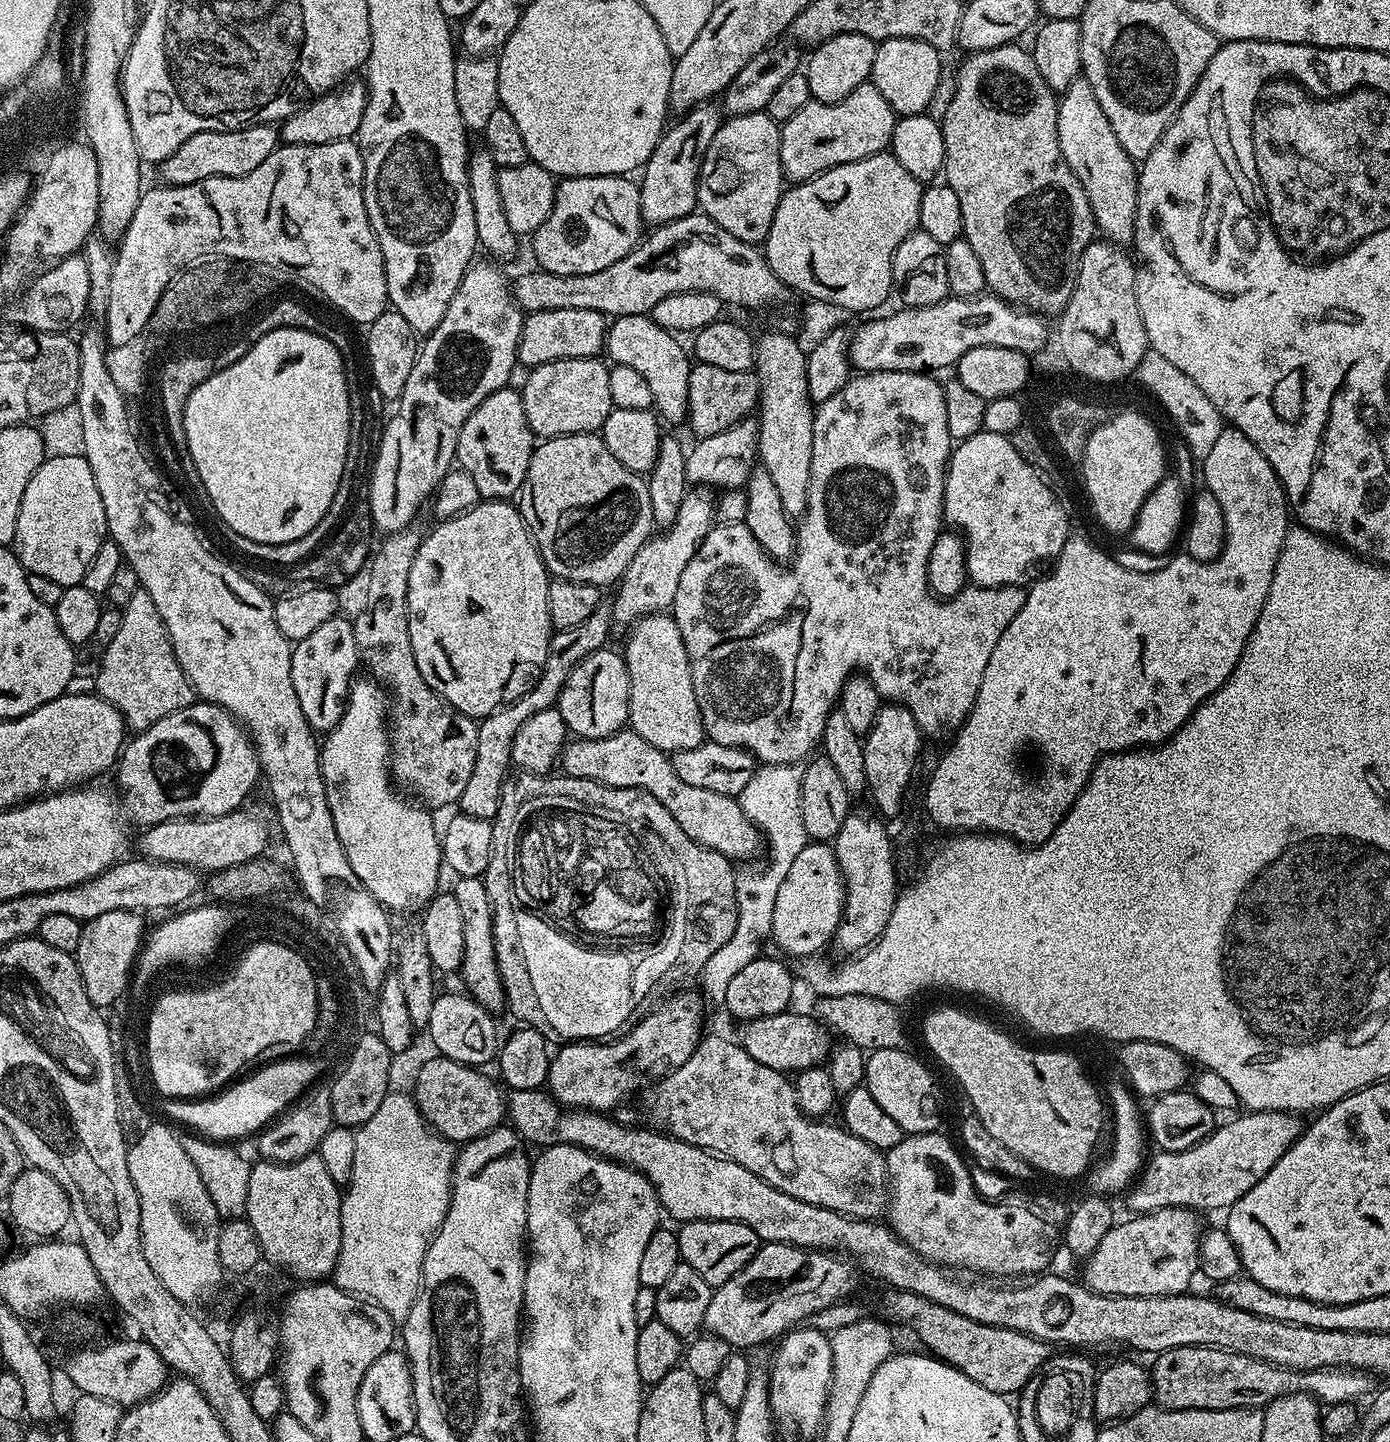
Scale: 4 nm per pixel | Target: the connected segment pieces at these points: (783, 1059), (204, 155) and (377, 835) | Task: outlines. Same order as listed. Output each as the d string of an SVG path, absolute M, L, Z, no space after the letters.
M795 1010L779 1012L766 1018L749 1020L743 1028L744 1033L738 1036L740 1047L750 1054L750 1058L754 1058L754 1062L762 1062L762 1066L770 1066L770 1070L795 1074L803 1068L823 1065L830 1055L829 1029L812 1014L803 1016Z
M251 124L248 128L226 132L203 132L194 134L170 158L159 165L158 171L164 175L163 183L193 184L211 176L245 176L250 170L258 170L266 158L278 147L278 132L271 124Z
M371 678L357 679L348 692L348 708L338 726L334 726L320 744L320 769L326 786L326 802L330 802L330 814L334 818L334 830L338 830L338 842L342 842L346 858L350 858L350 870L358 874L360 885L384 909L395 913L407 908L419 909L436 895L440 868L442 872L442 836L438 824L436 828L432 821L433 813L411 799L403 800L390 779L389 716L390 700L385 689Z

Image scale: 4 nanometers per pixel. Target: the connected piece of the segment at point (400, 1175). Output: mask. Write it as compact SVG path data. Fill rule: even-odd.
M389 1091L370 1122L355 1129L354 1170L340 1202L342 1246L338 1250L334 1273L336 1287L379 1304L393 1322L407 1320L412 1303L416 1301L426 1250L448 1213L452 1197L452 1164L457 1154L452 1141L439 1136L429 1126L422 1118L415 1099L404 1092Z

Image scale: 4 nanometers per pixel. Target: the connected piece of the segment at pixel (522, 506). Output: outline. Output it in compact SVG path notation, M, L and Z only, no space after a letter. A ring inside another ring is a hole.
M579 432L578 434L570 434L567 438L549 436L541 439L532 449L530 466L526 470L524 484L518 493L518 507L520 517L524 519L524 524L532 533L532 541L536 544L536 549L539 550L541 558L544 559L545 568L553 577L570 582L586 582L597 586L615 585L630 566L630 562L634 562L634 554L638 554L638 550L642 550L642 546L654 532L647 479L641 473L631 472L629 468L622 466L622 462L618 462L618 458L614 458L614 454L610 454L603 435L595 432Z

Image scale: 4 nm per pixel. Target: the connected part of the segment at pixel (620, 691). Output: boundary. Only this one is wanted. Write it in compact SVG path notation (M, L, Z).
M605 646L582 658L570 678L566 678L566 686L562 686L558 707L573 737L585 740L606 738L628 724L630 674L623 655L610 649Z

